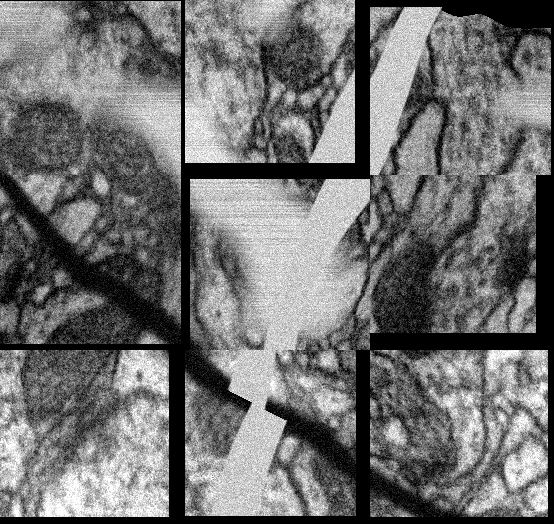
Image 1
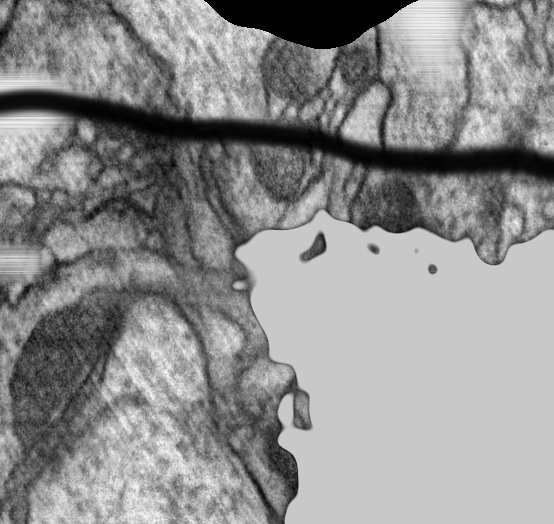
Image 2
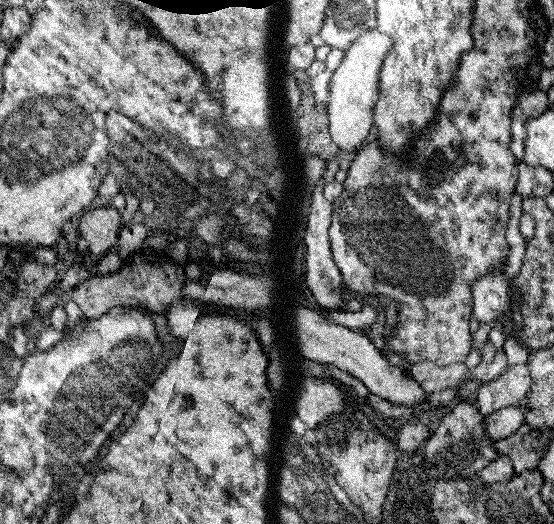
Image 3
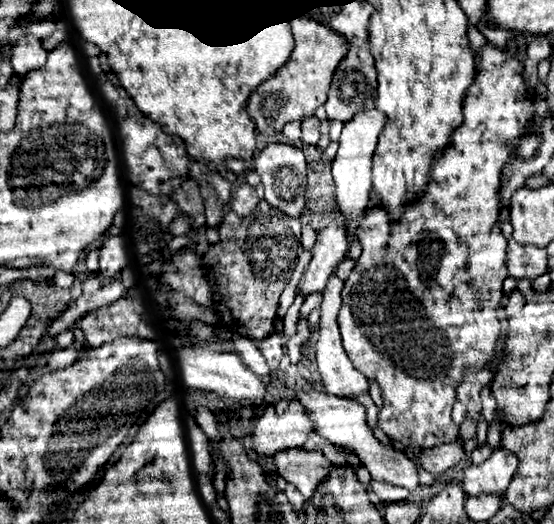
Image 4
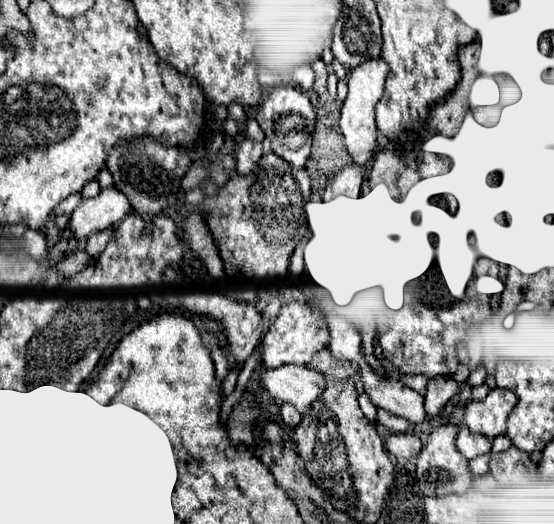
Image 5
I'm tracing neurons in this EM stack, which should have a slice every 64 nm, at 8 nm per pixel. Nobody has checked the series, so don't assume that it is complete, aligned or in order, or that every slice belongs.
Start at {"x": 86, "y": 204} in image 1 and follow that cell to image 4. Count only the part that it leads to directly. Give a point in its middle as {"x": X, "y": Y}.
{"x": 115, "y": 253}

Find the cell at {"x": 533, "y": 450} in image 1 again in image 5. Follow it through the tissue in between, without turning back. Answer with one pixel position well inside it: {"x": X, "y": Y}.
{"x": 490, "y": 416}

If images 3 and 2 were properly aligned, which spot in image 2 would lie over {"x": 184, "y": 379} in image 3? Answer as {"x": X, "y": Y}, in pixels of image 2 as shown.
{"x": 134, "y": 372}

